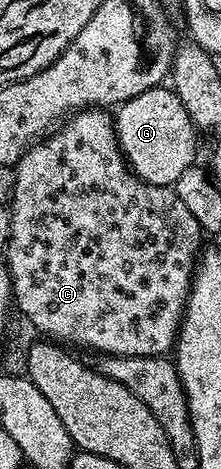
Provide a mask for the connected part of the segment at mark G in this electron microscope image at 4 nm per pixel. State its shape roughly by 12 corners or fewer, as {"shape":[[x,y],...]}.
{"shape":[[164,85],[115,110],[129,169],[173,186],[199,135]]}

